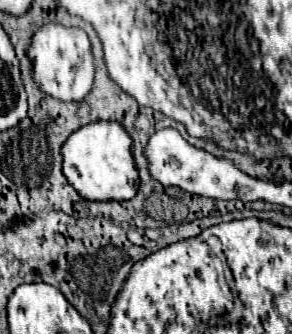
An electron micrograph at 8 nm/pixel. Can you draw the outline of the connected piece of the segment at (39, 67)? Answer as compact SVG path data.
M55 22L45 24L31 38L31 48L27 54L33 60L33 78L45 94L69 102L69 100L83 100L91 92L95 64L91 40L85 34L85 30L67 28Z

